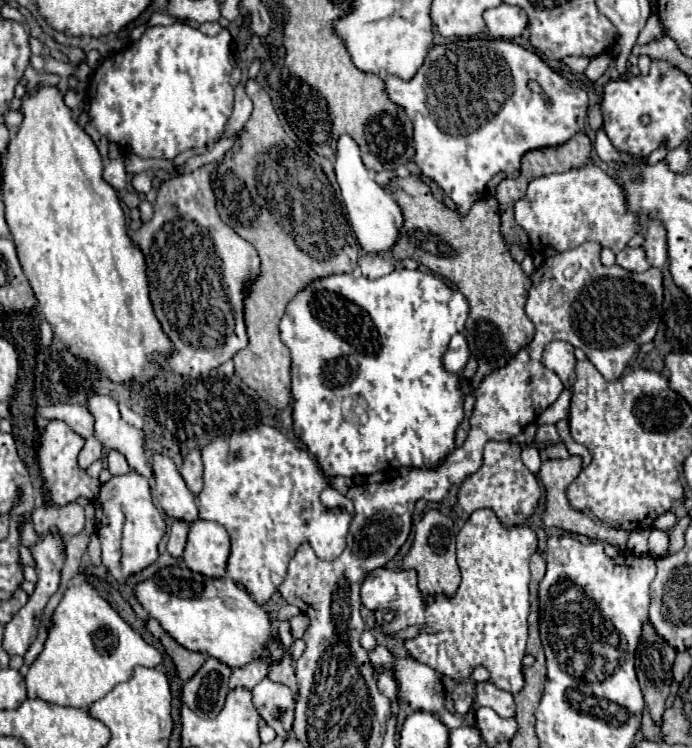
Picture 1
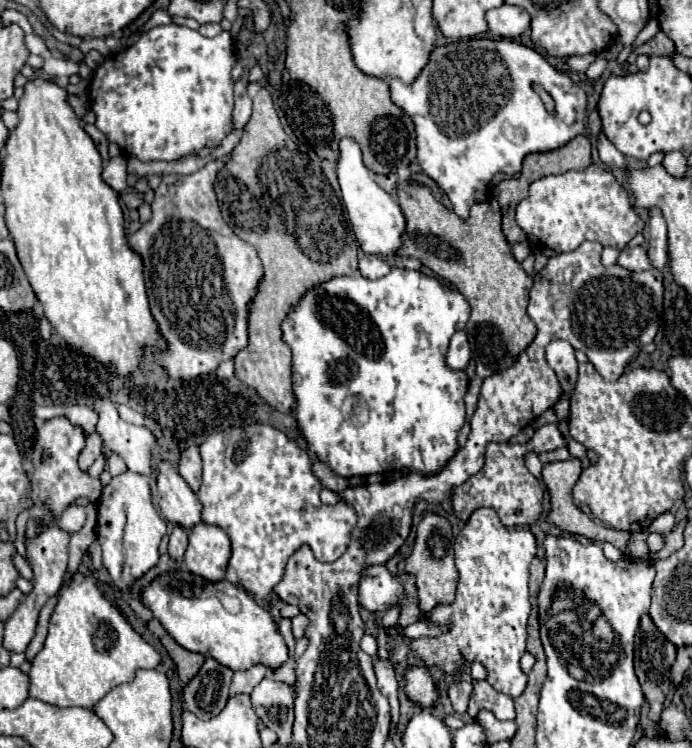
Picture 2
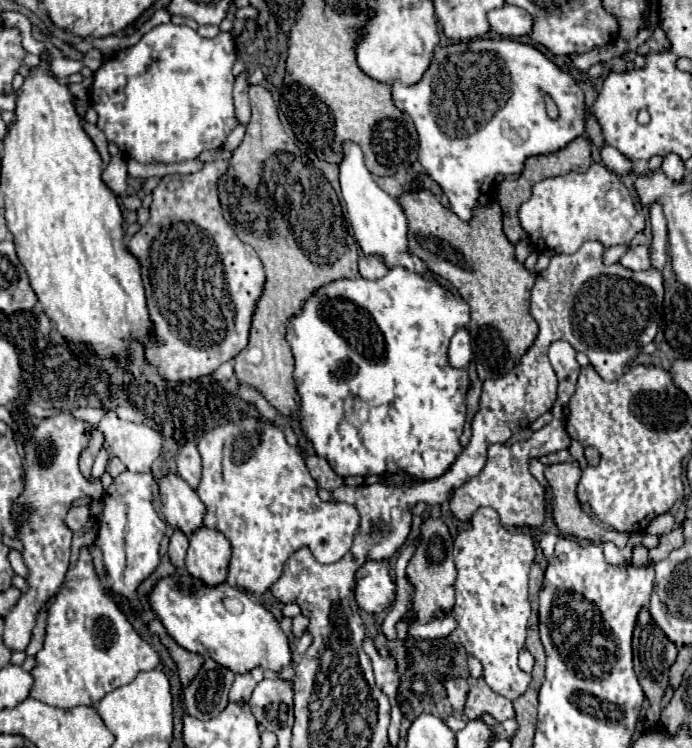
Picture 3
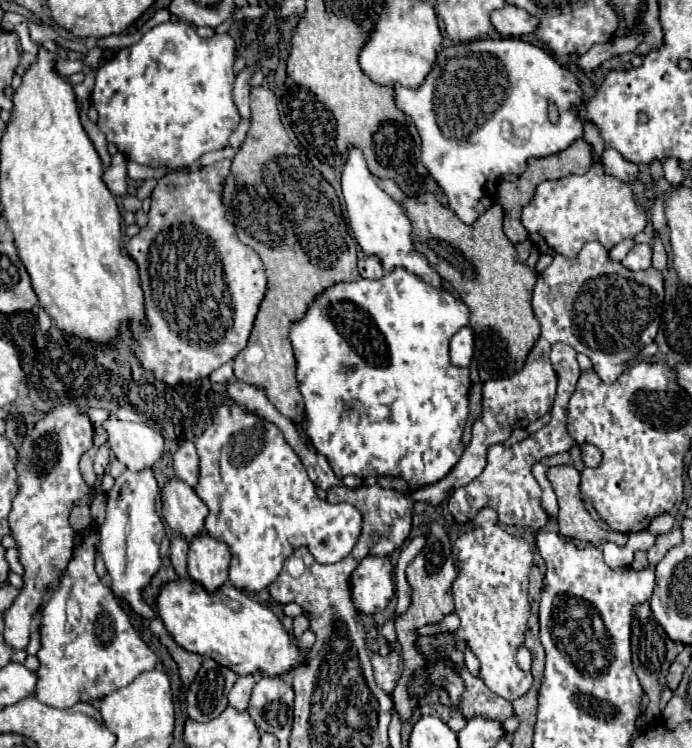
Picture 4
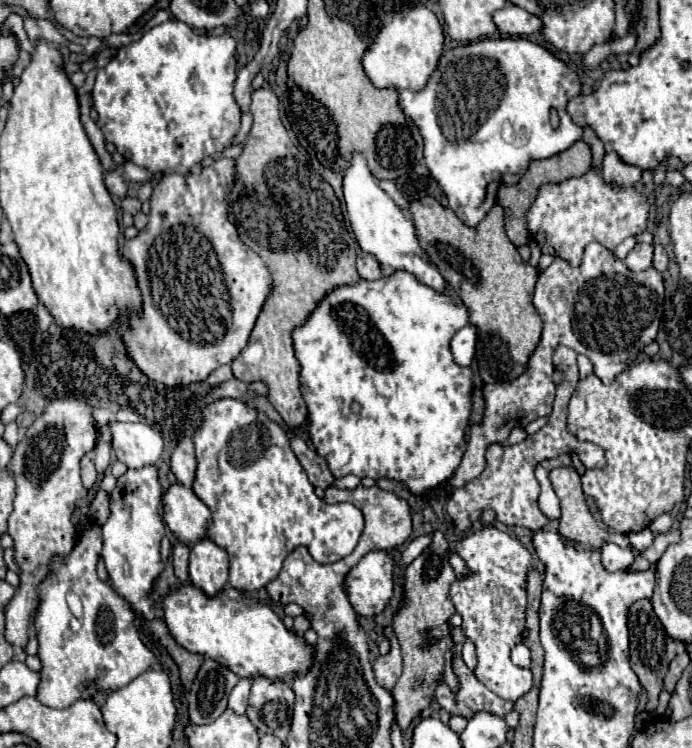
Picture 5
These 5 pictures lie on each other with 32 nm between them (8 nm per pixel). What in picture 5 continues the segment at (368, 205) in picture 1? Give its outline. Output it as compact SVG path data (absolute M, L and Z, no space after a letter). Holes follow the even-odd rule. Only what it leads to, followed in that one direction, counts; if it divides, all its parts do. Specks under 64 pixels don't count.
M358 152L352 154L350 166L344 170L344 200L348 210L348 220L352 226L352 232L360 244L360 248L366 254L374 254L382 266L384 276L390 276L396 270L406 270L414 274L420 282L428 284L430 288L444 292L446 282L436 270L436 266L428 260L424 250L418 246L418 238L414 232L414 224L410 218L404 216L402 208L394 204L394 200L378 186L376 178L366 166L364 156Z

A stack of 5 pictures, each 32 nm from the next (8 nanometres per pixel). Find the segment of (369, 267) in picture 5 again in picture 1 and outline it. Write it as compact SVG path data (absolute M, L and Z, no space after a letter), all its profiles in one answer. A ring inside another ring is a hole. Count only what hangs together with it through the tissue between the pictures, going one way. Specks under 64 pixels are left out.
M366 254L360 262L360 268L366 278L380 278L380 276L390 274L396 268L396 264L394 260L382 258L380 254Z

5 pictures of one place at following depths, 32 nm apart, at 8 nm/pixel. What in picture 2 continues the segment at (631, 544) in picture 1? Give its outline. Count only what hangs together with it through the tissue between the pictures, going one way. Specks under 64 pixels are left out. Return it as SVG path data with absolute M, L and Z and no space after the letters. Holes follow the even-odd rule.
M642 530L642 532L634 532L628 540L628 550L630 550L630 556L634 560L644 560L648 556L648 546L646 546L646 538L648 538L648 530Z

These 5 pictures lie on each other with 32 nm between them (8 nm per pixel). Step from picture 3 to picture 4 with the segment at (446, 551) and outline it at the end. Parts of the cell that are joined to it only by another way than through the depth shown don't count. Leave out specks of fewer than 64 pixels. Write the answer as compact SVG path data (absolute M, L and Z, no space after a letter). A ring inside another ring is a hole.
M430 522L428 524L426 544L418 552L418 556L408 564L406 578L408 578L408 584L412 586L412 604L406 610L406 614L402 614L396 620L398 642L402 644L402 652L404 652L404 674L402 674L402 678L400 678L400 682L398 682L396 690L394 690L394 704L396 704L396 710L400 712L402 722L408 722L408 718L414 712L414 700L408 696L406 684L408 684L410 676L414 674L414 670L422 666L422 656L418 654L418 648L414 646L414 642L416 642L414 630L418 626L426 626L426 624L440 622L444 616L448 616L448 614L454 612L452 582L456 580L456 566L454 566L454 556L452 556L452 544L450 544L448 532L444 530L442 524L438 524L438 522Z

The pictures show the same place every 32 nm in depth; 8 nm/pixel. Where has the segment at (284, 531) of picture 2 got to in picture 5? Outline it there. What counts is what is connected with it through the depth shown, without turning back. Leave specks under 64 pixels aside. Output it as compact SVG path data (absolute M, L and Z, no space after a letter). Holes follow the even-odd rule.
M232 398L212 402L206 406L202 424L196 428L194 446L198 468L192 490L212 512L208 538L220 544L230 556L228 582L232 588L240 592L264 588L278 576L282 562L298 546L306 546L320 564L342 560L356 548L364 528L362 512L348 502L326 504L320 500L314 494L314 486L310 484L296 454L292 452L284 430L276 422L268 420L262 412Z

